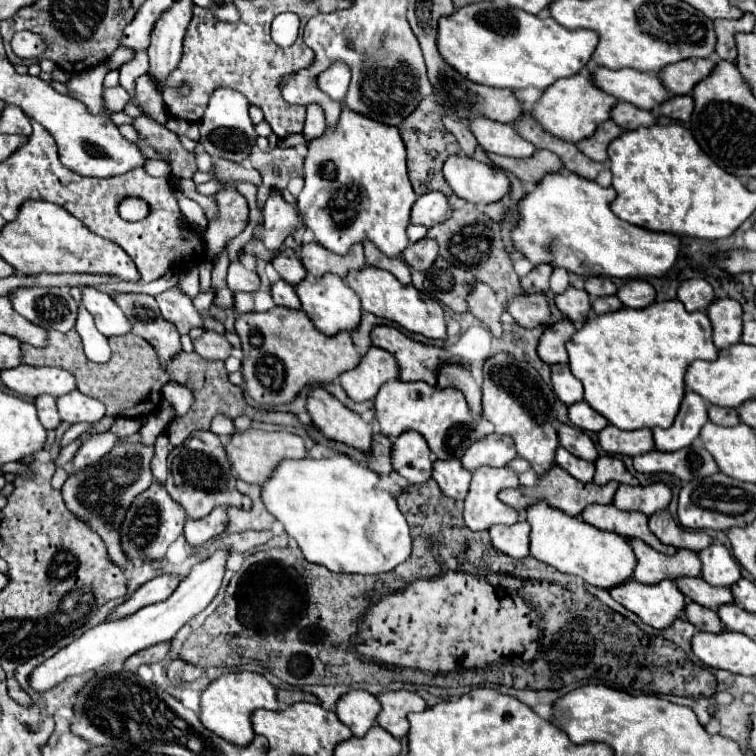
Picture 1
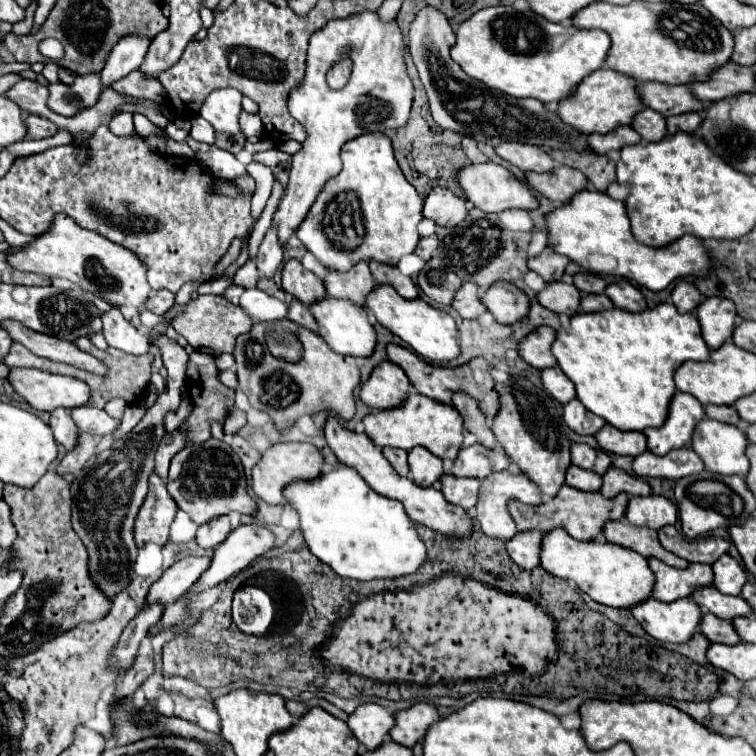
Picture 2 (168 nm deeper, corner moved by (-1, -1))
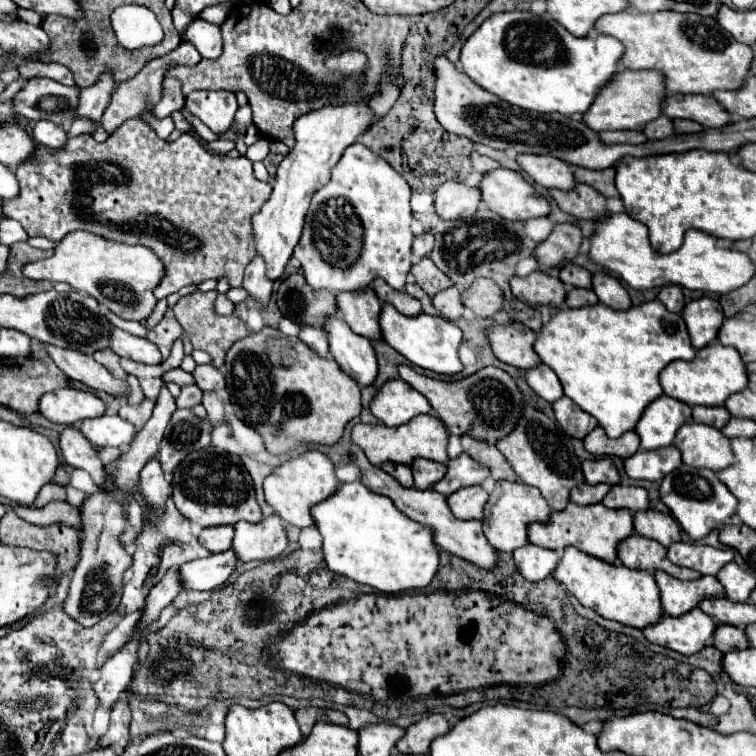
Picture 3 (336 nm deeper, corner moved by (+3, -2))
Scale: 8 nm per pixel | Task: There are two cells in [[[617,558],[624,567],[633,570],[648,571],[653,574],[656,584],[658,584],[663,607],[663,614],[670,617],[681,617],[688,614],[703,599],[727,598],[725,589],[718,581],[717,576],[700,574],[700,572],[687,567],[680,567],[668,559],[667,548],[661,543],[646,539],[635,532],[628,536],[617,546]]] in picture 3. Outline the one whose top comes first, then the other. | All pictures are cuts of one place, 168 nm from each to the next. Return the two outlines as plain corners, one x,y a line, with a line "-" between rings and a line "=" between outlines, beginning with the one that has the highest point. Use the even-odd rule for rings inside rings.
635,532
617,546
617,558
624,567
633,570
664,573
682,581
695,581
703,574
687,567
680,567
668,559
667,548
661,543
646,539
=
655,571
653,576
660,590
663,614
666,616
681,617
688,614
703,599
727,598
717,576
706,575
695,581
682,581
664,571

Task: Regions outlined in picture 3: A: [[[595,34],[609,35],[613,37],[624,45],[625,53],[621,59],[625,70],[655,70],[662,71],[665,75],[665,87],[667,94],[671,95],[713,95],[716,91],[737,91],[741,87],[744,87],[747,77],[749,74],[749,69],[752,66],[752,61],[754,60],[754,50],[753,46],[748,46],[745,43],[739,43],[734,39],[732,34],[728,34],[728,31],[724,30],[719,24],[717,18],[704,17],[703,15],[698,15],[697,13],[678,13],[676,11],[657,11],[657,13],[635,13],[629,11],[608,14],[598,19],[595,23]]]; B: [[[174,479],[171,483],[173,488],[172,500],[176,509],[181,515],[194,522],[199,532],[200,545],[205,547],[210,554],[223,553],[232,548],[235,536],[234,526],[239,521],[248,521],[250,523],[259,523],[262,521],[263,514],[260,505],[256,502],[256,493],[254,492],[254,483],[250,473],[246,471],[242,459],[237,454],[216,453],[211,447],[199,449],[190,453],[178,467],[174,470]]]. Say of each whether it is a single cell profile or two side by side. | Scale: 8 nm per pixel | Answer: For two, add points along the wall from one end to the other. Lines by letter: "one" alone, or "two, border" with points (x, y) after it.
A: one
B: two, border (232, 526), (230, 524), (222, 524), (202, 527), (200, 529)

